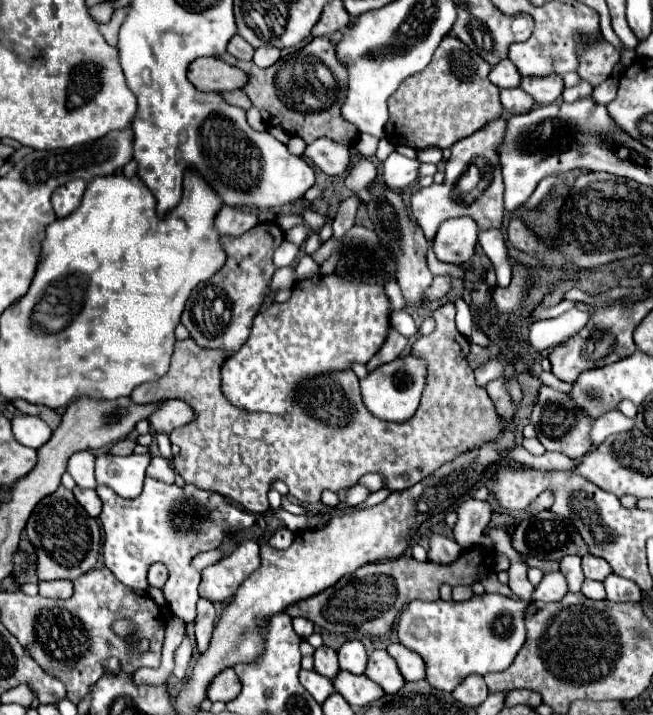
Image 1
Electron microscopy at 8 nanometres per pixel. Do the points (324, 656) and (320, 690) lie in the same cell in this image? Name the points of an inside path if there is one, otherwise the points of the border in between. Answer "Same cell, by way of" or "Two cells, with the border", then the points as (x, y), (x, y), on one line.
Two cells, with the border (314, 670), (317, 673), (323, 675), (323, 677), (327, 677), (328, 680), (332, 680)

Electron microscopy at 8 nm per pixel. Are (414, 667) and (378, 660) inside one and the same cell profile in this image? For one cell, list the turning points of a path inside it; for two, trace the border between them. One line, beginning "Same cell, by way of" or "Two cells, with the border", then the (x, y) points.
Two cells, with the border (384, 648), (397, 662), (397, 667), (406, 682)

